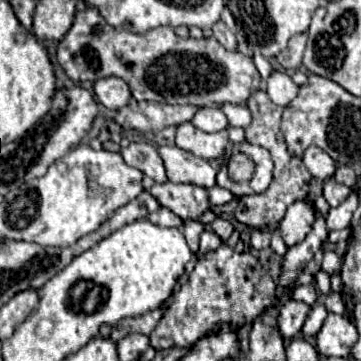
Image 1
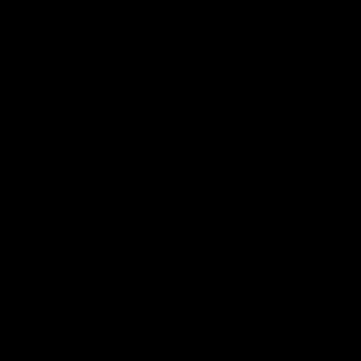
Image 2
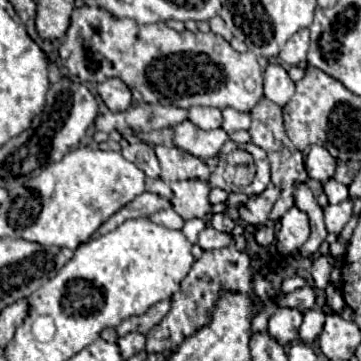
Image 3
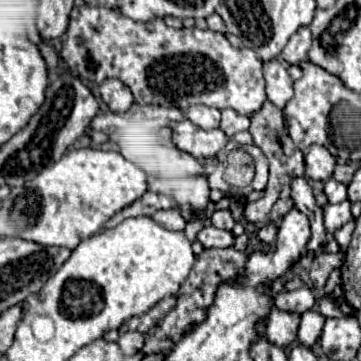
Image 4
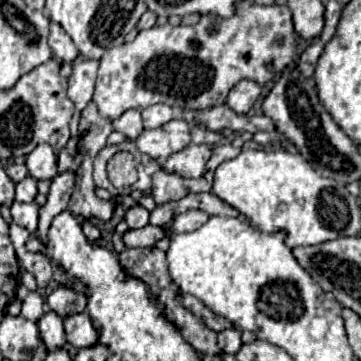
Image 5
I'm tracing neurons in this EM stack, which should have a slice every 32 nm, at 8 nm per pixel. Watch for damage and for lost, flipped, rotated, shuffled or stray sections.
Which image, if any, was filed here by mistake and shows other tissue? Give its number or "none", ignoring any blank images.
none

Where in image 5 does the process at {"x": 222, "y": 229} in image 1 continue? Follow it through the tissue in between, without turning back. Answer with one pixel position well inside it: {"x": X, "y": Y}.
{"x": 136, "y": 216}

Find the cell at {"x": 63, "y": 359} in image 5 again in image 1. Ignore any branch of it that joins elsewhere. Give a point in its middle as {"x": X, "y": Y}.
{"x": 301, "y": 356}

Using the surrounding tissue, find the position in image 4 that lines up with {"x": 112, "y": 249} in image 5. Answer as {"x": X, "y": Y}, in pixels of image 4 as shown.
{"x": 248, "y": 249}

